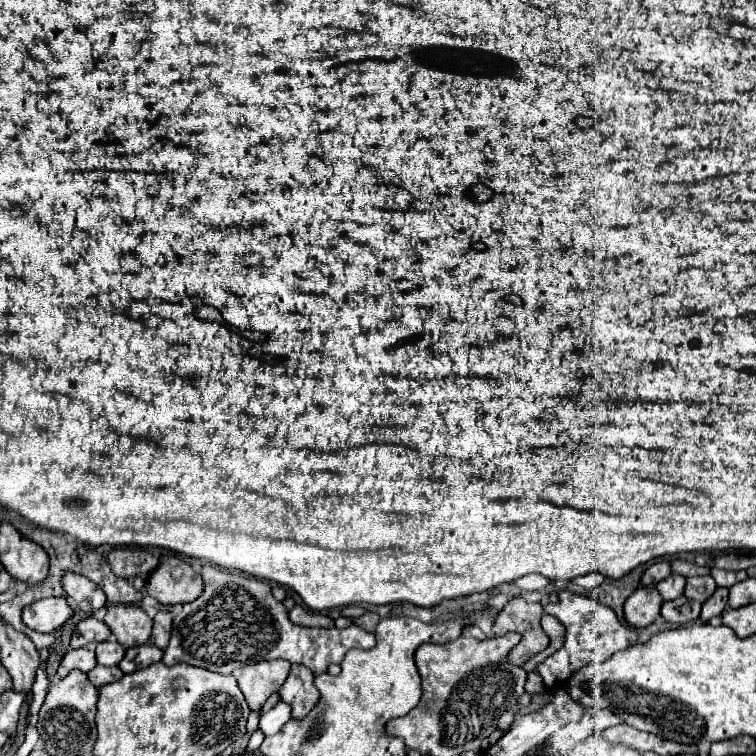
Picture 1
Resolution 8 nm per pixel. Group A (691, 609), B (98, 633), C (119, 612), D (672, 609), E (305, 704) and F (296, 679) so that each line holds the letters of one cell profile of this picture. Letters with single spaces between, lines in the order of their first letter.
A D
B
C
E F

